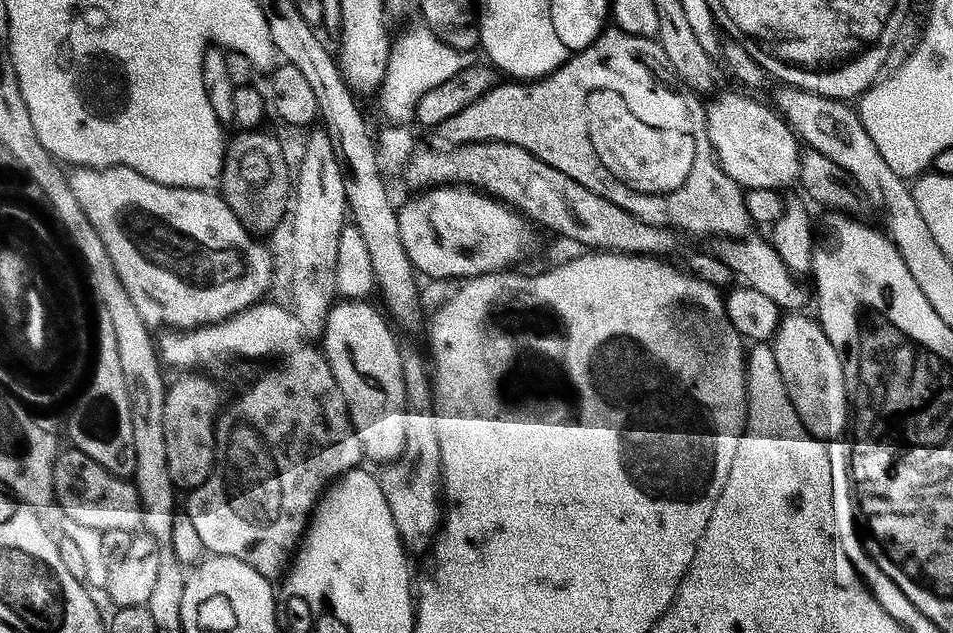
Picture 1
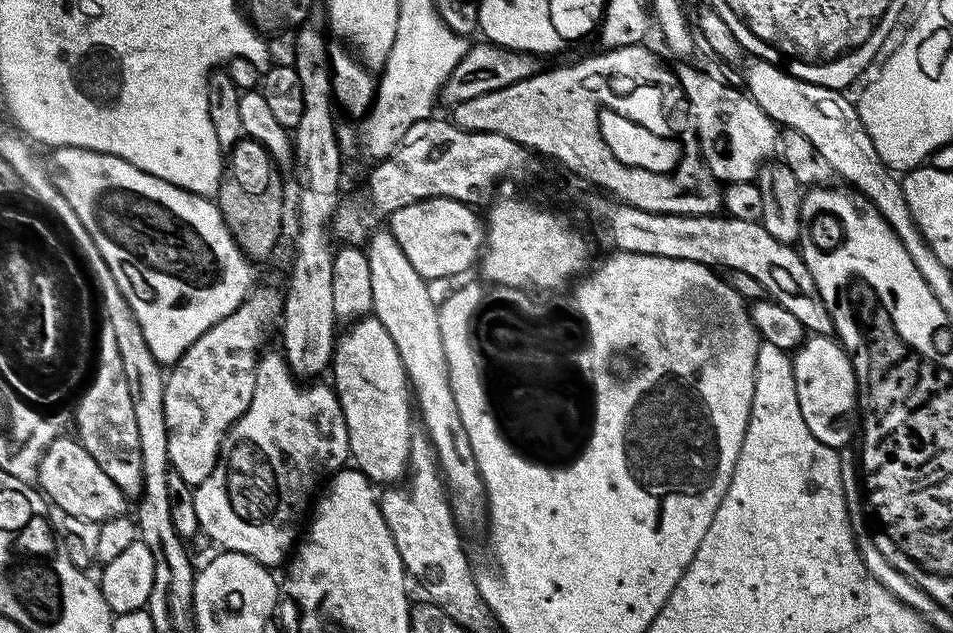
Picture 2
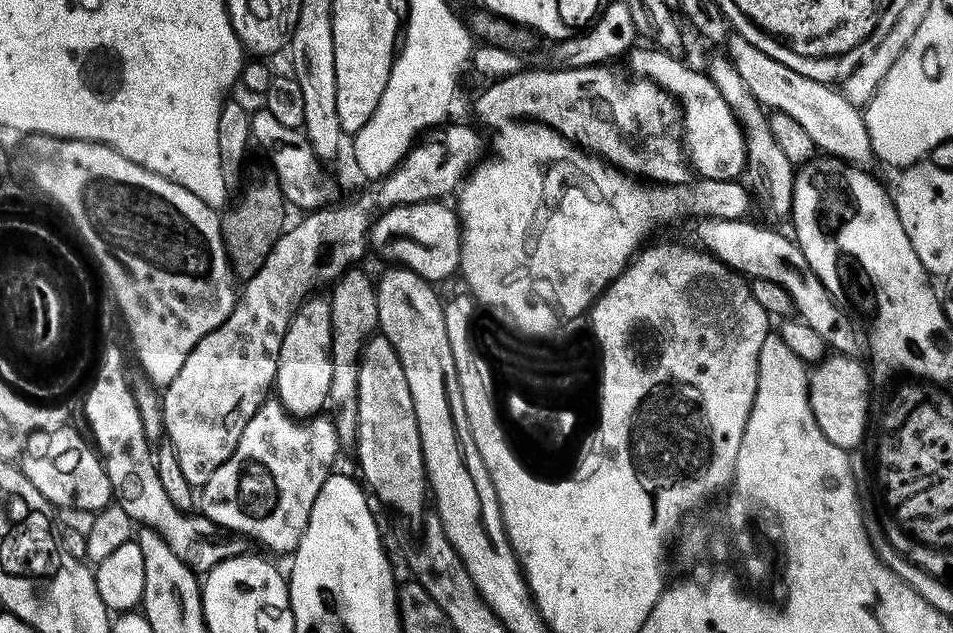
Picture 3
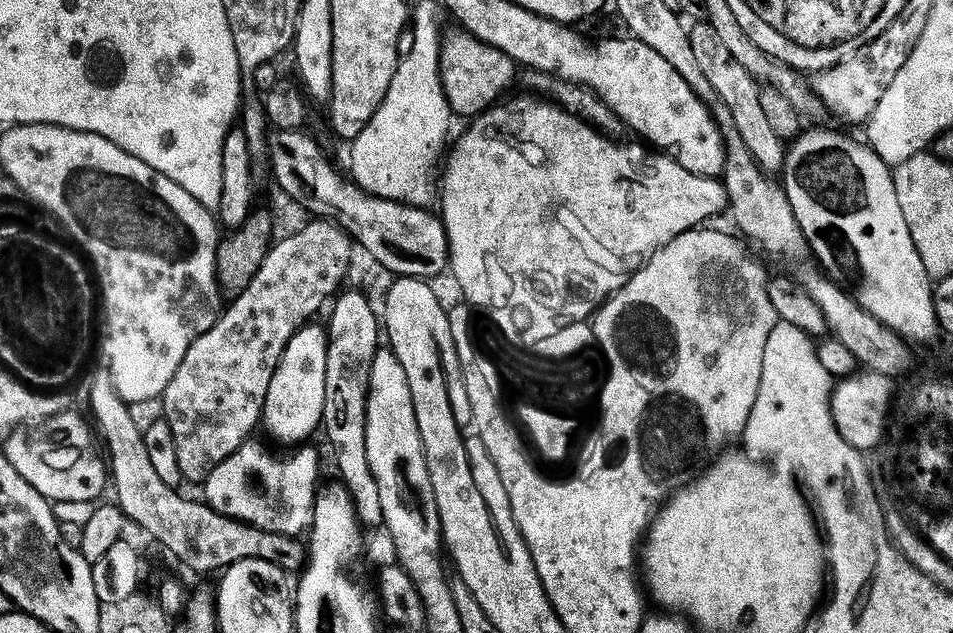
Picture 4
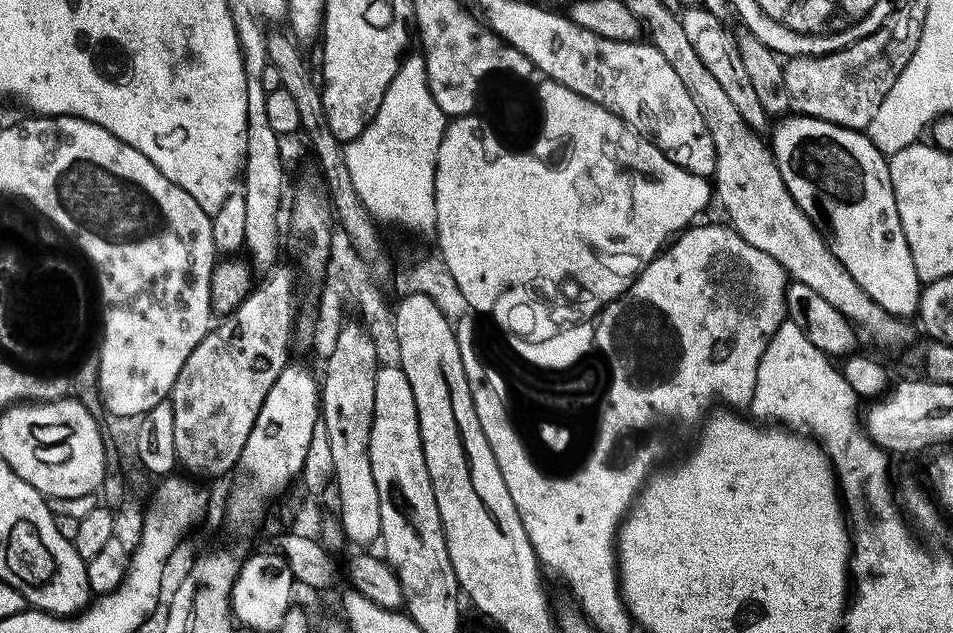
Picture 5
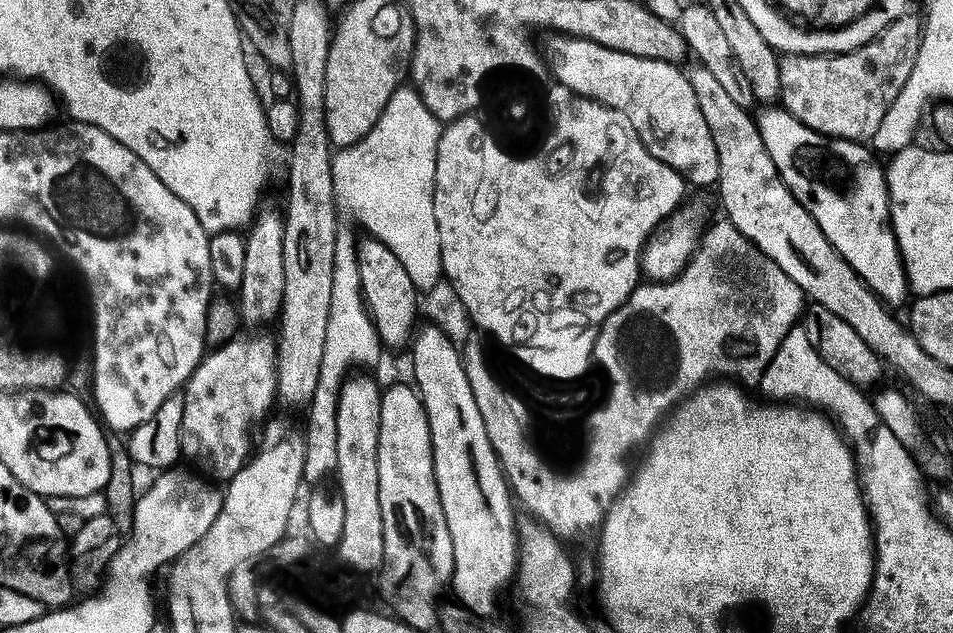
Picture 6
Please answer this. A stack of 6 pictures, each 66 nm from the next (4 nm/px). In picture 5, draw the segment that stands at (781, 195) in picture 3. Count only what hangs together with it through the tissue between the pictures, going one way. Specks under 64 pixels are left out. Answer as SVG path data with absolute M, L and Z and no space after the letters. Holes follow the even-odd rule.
M702 6L684 8L679 13L678 19L682 30L686 30L686 38L689 40L690 46L694 46L694 54L698 54L698 58L702 58L706 70L710 70L710 74L718 82L718 86L722 86L722 91L730 97L730 102L734 102L738 114L742 114L742 118L746 120L753 131L759 134L763 133L763 128L769 127L770 117L766 110L762 110L762 101L758 98L758 94L754 94L754 86L746 75L746 69L742 67L742 58L738 54L735 35L731 31L728 33L726 28L728 26L718 18L714 18L714 14L710 14Z

